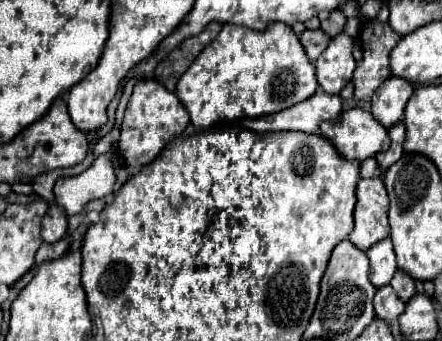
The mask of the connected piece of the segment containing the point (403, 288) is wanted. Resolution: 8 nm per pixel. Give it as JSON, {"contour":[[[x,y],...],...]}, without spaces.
{"contour":[[[396,271],[396,275],[392,277],[390,285],[392,285],[392,289],[396,291],[396,295],[398,295],[404,303],[408,303],[410,297],[416,293],[416,289],[414,289],[414,281],[412,281],[406,273],[402,273],[402,271]]]}

